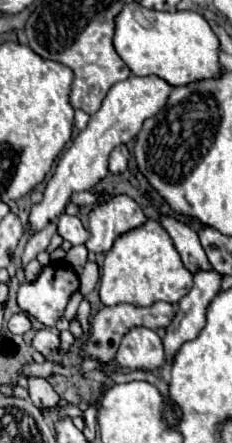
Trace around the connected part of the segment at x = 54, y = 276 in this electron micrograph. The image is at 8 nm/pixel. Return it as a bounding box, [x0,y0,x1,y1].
[17,261,79,327]

